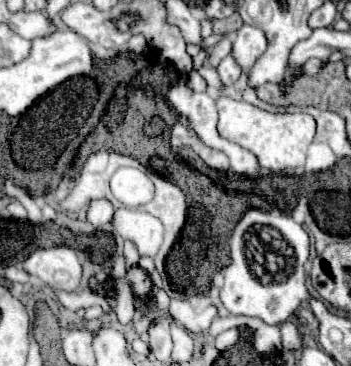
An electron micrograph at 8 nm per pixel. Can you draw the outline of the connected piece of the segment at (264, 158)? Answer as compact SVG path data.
M218 98L218 134L230 142L244 146L246 150L254 152L260 160L262 168L273 172L291 171L295 176L302 176L306 164L306 150L314 138L316 122L310 114L288 114L288 112L266 112L248 102L232 100L232 98Z

